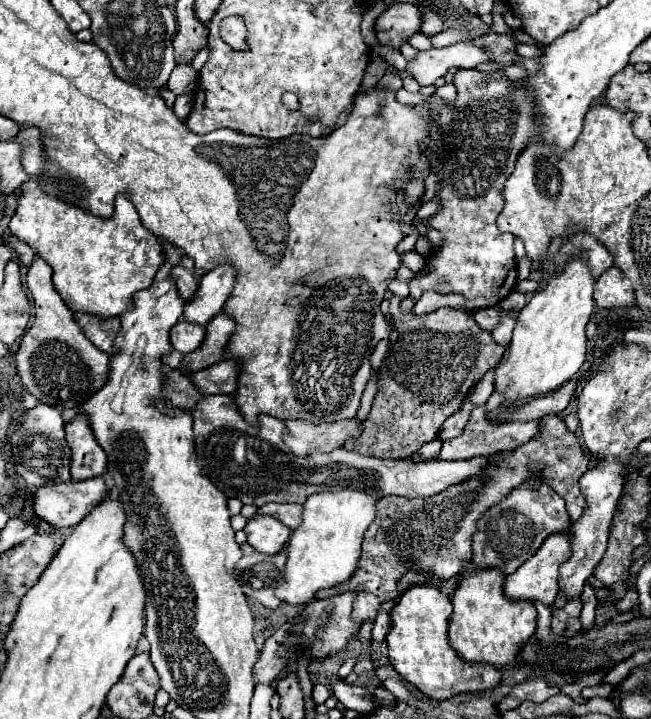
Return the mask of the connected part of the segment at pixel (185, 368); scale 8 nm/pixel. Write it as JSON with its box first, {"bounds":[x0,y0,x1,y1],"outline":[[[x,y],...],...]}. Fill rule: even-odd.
{"bounds":[182,314,234,374],"outline":[[[218,314],[208,326],[206,326],[206,338],[198,350],[192,354],[186,354],[182,358],[182,374],[204,370],[224,358],[224,346],[228,344],[230,334],[234,332],[234,320],[226,318],[226,314]]]}

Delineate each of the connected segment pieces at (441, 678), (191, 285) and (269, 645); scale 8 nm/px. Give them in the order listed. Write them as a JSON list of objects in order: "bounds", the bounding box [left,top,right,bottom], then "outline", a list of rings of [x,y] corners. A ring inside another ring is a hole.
[{"bounds":[386,586,502,702],"outline":[[[414,586],[408,588],[398,604],[392,608],[392,628],[386,636],[390,650],[390,664],[394,670],[418,688],[424,696],[442,702],[464,692],[482,692],[496,688],[502,682],[500,672],[490,664],[470,664],[458,658],[458,654],[448,644],[448,620],[452,614],[450,600],[440,592],[440,588]]]},{"bounds":[170,256,200,302],"outline":[[[190,256],[180,258],[178,266],[174,266],[174,270],[172,270],[170,274],[172,274],[174,284],[176,284],[176,288],[178,288],[178,294],[188,302],[188,300],[194,296],[194,292],[198,290],[198,282],[200,282],[200,278],[198,278],[196,272],[194,272],[194,262],[192,262],[192,258],[190,258]]]},{"bounds":[254,620,296,684],"outline":[[[296,620],[284,624],[280,630],[276,630],[276,632],[266,640],[266,644],[264,644],[262,652],[260,652],[260,658],[262,658],[262,660],[258,658],[258,662],[254,664],[254,684],[258,684],[258,682],[272,684],[272,682],[278,678],[278,674],[284,670],[284,664],[286,664],[286,662],[280,662],[280,658],[276,656],[276,648],[278,648],[278,642],[282,642],[284,634],[290,630],[290,626],[292,626],[294,622],[296,622]]]}]

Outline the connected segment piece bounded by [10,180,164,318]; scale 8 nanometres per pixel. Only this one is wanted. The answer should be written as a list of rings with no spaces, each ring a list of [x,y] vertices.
[[[30,180],[22,186],[18,210],[10,220],[10,234],[34,248],[52,266],[54,286],[70,310],[100,318],[120,316],[130,310],[134,294],[150,288],[164,260],[162,240],[142,226],[136,208],[122,194],[116,196],[114,216],[104,220],[58,202],[58,198],[44,194],[38,182]]]

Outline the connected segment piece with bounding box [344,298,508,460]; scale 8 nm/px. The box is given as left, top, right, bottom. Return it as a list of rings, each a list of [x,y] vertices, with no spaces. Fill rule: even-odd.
[[[392,298],[392,300],[390,300],[390,314],[392,314],[394,324],[396,324],[396,336],[390,340],[388,350],[386,350],[386,356],[384,356],[382,366],[380,366],[380,374],[378,374],[378,392],[376,392],[376,396],[374,396],[370,416],[368,416],[368,418],[364,420],[364,424],[362,424],[362,434],[360,434],[358,438],[350,438],[350,440],[344,444],[344,448],[354,450],[354,452],[364,454],[364,456],[386,458],[386,460],[402,460],[402,458],[408,458],[410,454],[414,454],[422,444],[426,444],[426,442],[438,438],[444,420],[446,420],[448,416],[452,416],[456,410],[460,410],[460,406],[462,406],[462,402],[464,402],[468,390],[470,390],[488,370],[492,370],[494,366],[500,364],[500,360],[502,360],[502,356],[504,356],[504,352],[506,352],[508,346],[494,342],[492,332],[482,330],[482,328],[478,326],[478,322],[474,322],[474,318],[470,318],[472,312],[464,312],[464,310],[456,310],[456,308],[438,308],[438,310],[434,310],[432,314],[426,314],[426,316],[416,316],[416,314],[412,314],[412,312],[410,312],[410,314],[402,314],[402,312],[400,312],[400,300],[398,300],[398,298]]]

